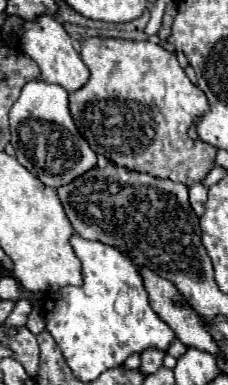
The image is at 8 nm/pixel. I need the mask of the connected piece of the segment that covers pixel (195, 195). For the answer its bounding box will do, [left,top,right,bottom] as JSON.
[190,184,206,216]

